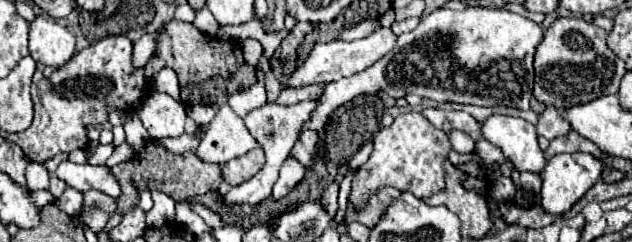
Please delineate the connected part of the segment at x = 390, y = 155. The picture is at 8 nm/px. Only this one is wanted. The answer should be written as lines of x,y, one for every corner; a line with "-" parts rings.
409,111
403,113
399,117
395,117
393,125
383,127
375,139
373,139
373,153
367,159
367,163
363,167
357,169
353,181
351,181
351,193
349,193
349,203
353,205
365,205
365,197
369,197
369,193
373,193
373,189
381,189
381,187
395,187
399,191
407,191
413,193
419,199
427,199
433,193
439,193
441,189
445,189
445,169
443,163
447,161
447,153
451,151
451,143
449,137
433,127
419,111

